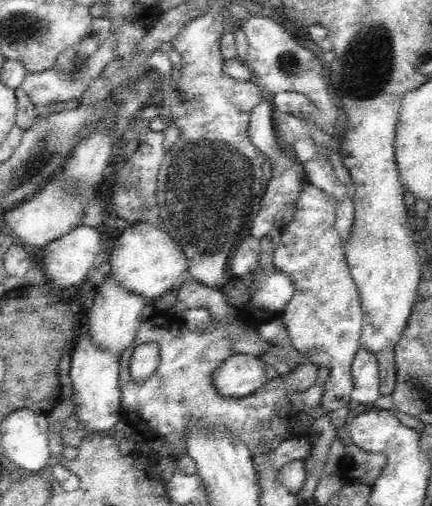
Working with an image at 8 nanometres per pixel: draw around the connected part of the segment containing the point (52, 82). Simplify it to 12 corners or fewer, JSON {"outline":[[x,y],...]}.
{"outline":[[110,32],[79,71],[25,73],[21,89],[37,105],[83,95],[116,59]]}

